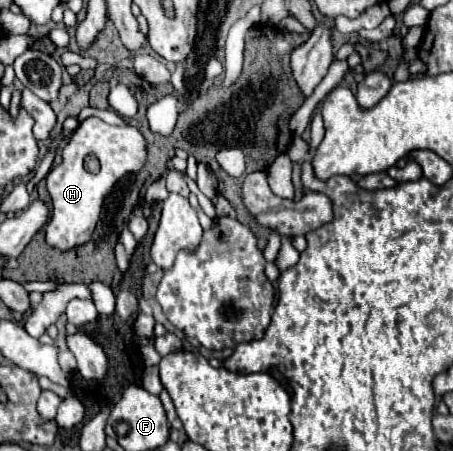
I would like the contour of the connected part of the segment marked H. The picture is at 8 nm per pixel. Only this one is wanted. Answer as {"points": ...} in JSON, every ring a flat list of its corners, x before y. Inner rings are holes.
{"points":[[88,117,76,129,72,141,62,149,64,161,54,167,46,181,52,197,52,217,46,225,46,243,62,251,84,245,98,223,106,195,114,189,120,177,142,169,146,159,144,137,136,127,130,125,108,125,98,117],[94,155,100,163,98,173,90,173,84,167,84,159]]}

